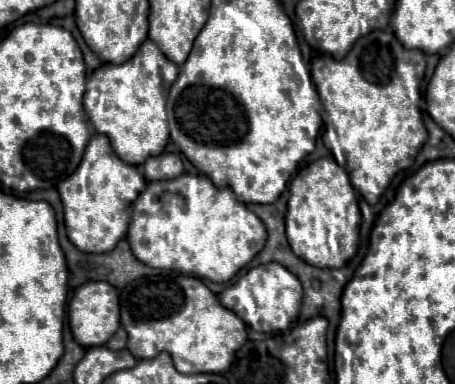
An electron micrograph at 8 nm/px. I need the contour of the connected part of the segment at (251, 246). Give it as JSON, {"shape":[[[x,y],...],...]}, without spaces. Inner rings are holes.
{"shape":[[[182,174],[174,180],[148,182],[132,206],[128,242],[132,254],[152,268],[228,282],[264,248],[266,228],[254,212],[236,200],[230,188],[216,188],[206,176]]]}

